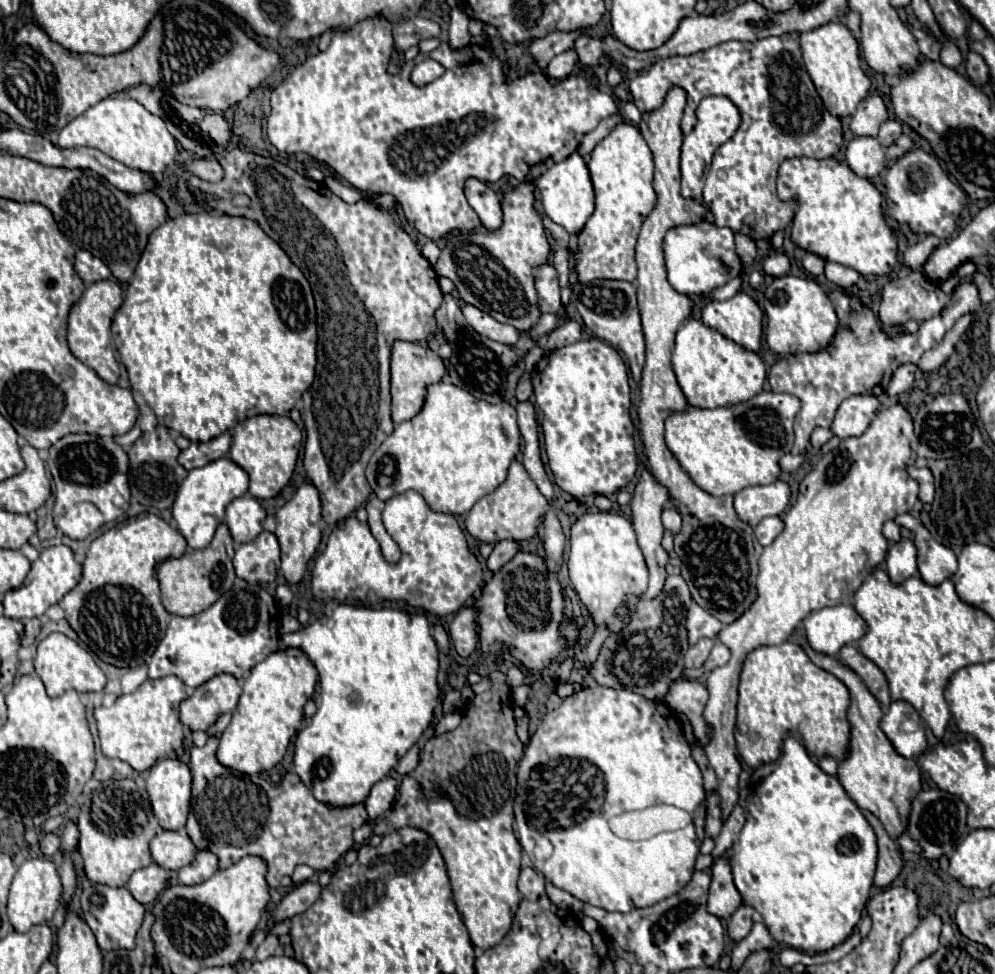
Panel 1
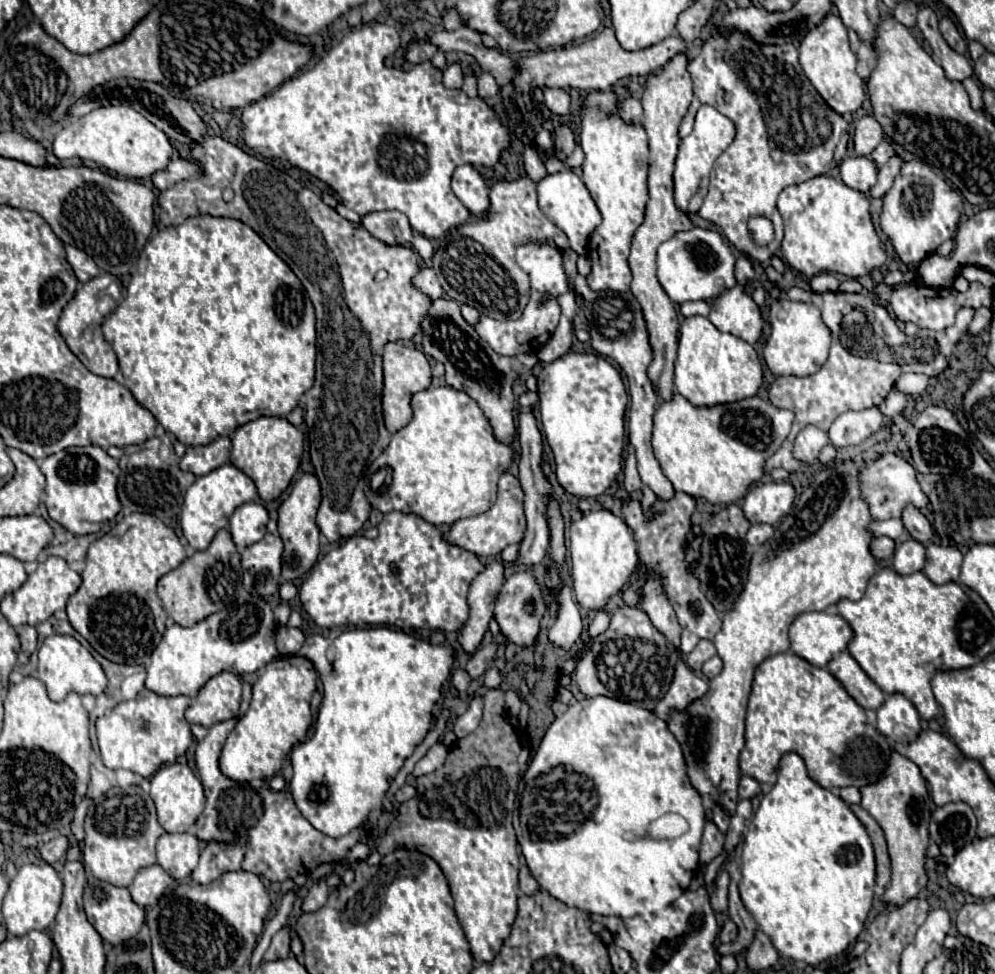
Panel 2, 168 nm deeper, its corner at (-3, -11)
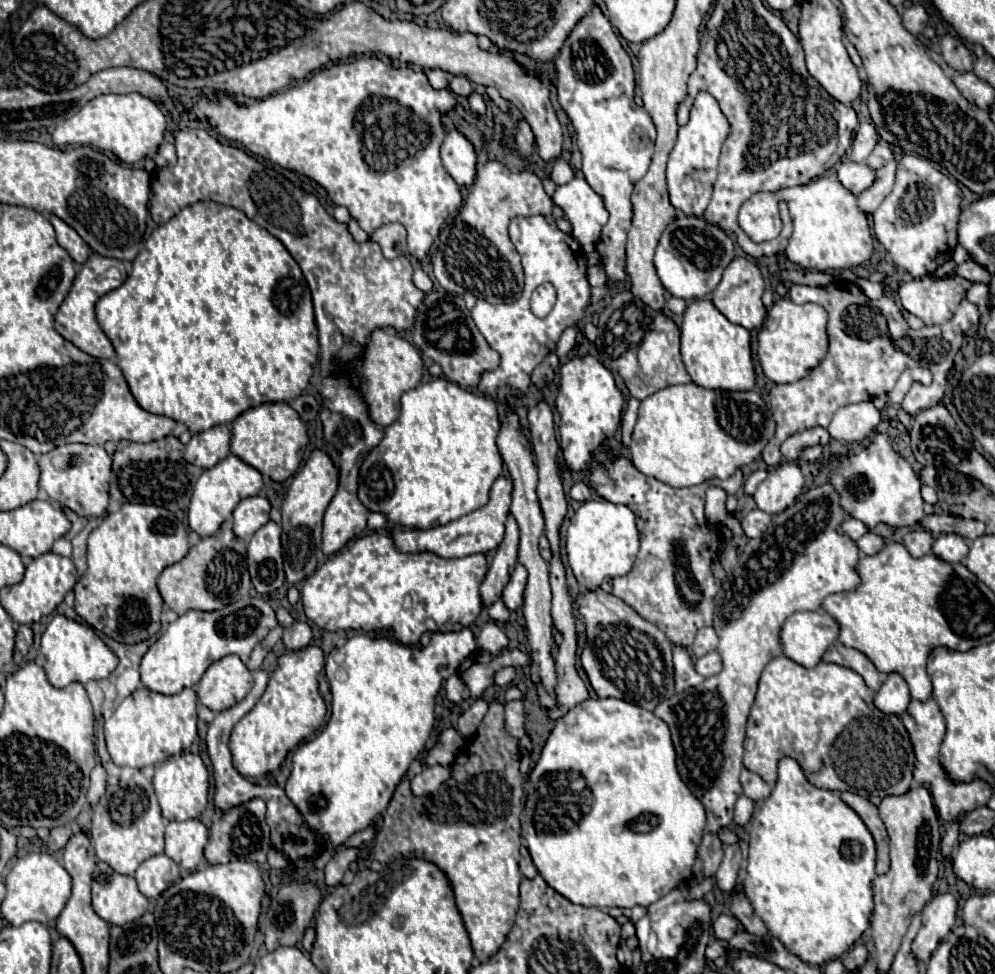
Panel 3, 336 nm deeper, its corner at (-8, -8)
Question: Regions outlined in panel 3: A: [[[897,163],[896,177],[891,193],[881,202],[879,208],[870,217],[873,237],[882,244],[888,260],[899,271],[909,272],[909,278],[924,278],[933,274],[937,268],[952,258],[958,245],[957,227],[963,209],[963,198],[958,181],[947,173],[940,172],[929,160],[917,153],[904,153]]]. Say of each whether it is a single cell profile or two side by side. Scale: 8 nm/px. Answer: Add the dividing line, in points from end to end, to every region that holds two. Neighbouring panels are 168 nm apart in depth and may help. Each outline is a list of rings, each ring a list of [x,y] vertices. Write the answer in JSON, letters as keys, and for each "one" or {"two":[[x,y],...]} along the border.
{"A":"one"}

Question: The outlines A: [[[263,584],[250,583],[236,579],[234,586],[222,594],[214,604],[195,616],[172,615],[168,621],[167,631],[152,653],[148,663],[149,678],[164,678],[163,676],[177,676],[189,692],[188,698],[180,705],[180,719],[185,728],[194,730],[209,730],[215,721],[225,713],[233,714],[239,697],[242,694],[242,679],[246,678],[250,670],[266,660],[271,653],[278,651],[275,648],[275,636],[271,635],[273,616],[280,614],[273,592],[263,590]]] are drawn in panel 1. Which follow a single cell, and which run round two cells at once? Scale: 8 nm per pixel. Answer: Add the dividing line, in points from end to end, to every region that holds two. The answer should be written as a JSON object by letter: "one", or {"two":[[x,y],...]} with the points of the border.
{"A":{"two":[[240,682],[232,673],[217,673],[190,690]]}}

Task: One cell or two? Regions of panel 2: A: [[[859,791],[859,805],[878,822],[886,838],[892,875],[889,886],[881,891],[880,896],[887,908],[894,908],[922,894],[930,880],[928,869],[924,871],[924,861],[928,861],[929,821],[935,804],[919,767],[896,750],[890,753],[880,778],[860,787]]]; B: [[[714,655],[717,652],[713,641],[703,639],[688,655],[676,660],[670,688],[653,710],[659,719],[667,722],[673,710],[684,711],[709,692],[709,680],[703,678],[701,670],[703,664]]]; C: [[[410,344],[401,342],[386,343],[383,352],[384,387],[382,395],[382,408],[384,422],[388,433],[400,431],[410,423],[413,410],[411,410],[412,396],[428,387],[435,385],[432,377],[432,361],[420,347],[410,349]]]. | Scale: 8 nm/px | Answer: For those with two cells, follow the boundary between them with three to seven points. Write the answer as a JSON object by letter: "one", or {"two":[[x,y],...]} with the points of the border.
{"A":"one","B":{"two":[[684,657],[684,663],[695,673],[701,675]]},"C":"one"}

